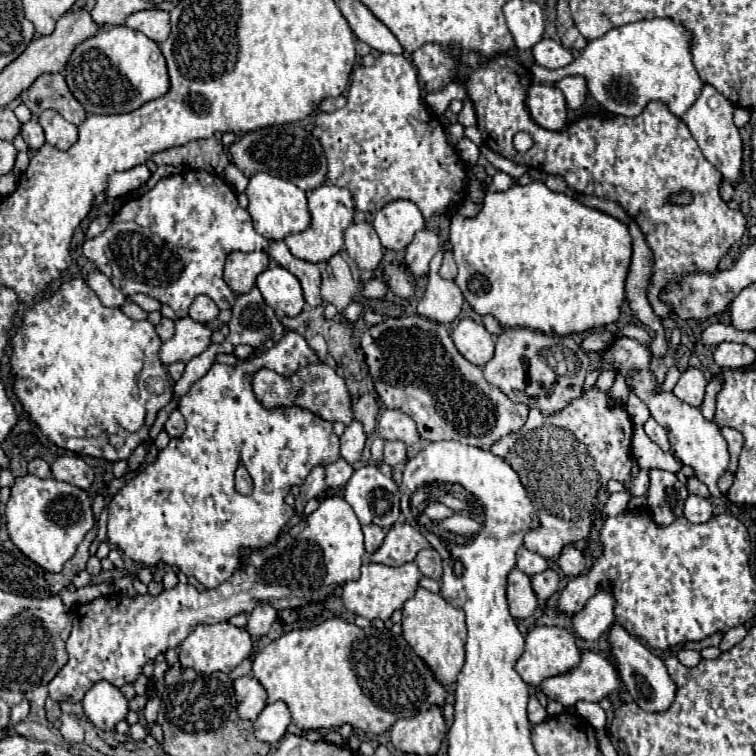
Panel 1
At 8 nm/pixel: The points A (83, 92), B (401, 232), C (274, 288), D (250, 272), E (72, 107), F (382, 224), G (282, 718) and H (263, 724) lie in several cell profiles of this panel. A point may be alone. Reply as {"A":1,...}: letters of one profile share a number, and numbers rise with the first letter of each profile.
{"A":1,"B":2,"C":3,"D":4,"E":5,"F":2,"G":6,"H":6}

